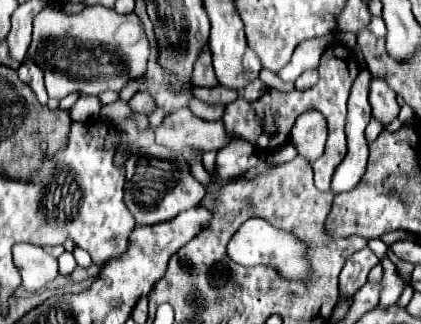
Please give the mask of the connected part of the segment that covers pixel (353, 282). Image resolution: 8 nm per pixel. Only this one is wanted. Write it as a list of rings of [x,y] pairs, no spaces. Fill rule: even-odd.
[[[363,248],[355,254],[351,254],[339,274],[339,290],[345,296],[353,296],[365,282],[369,270],[379,262],[379,258],[373,254],[371,248]]]

